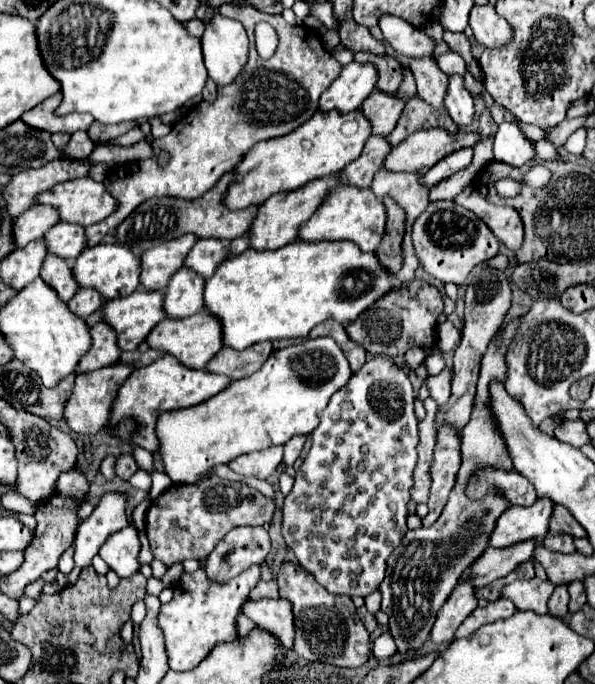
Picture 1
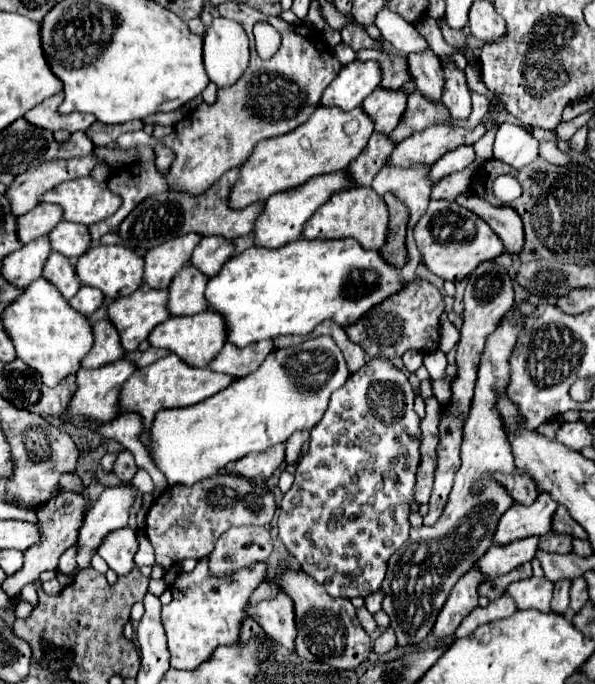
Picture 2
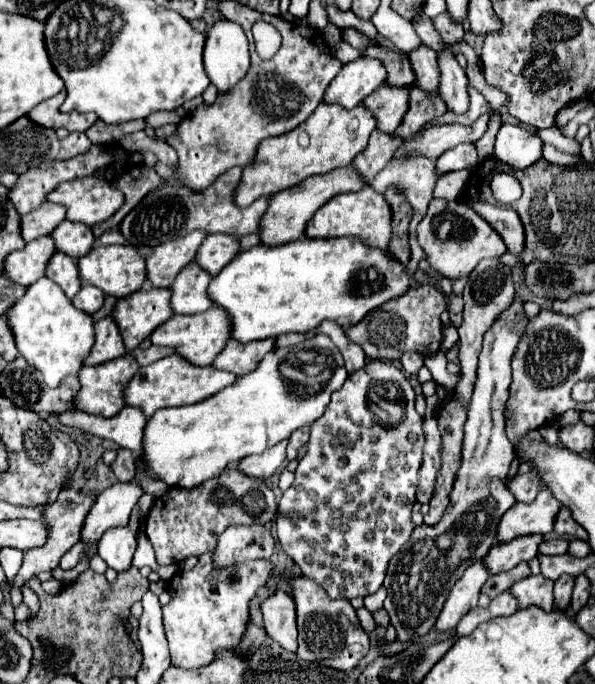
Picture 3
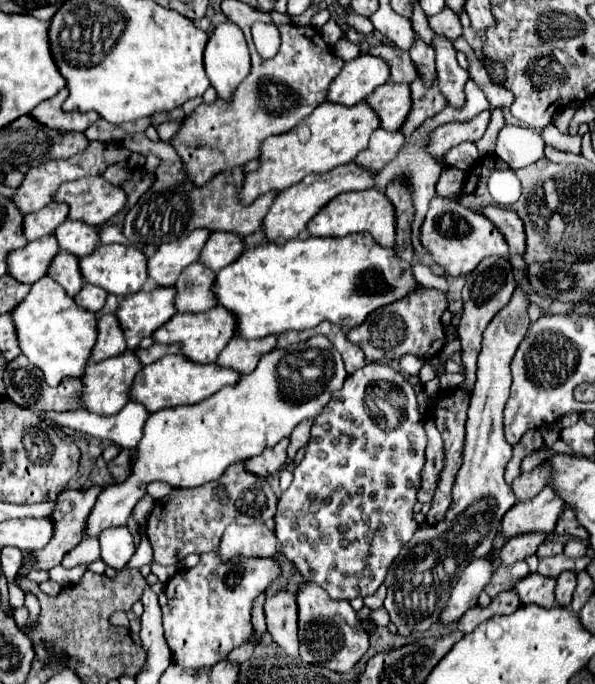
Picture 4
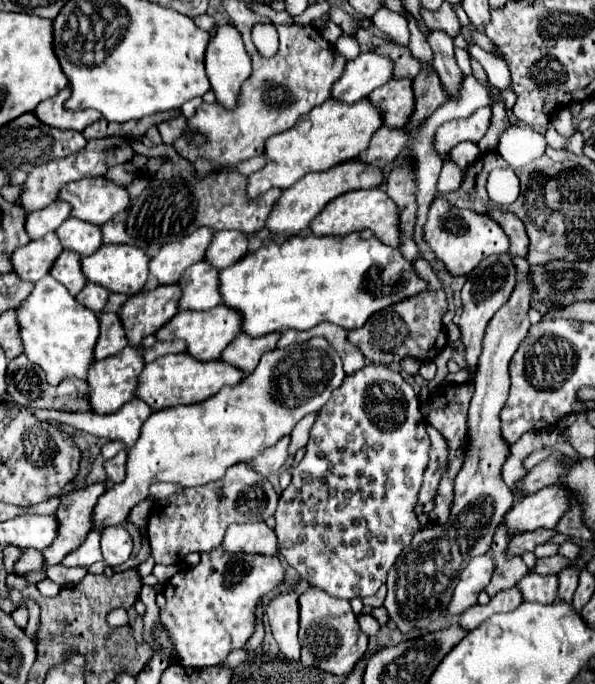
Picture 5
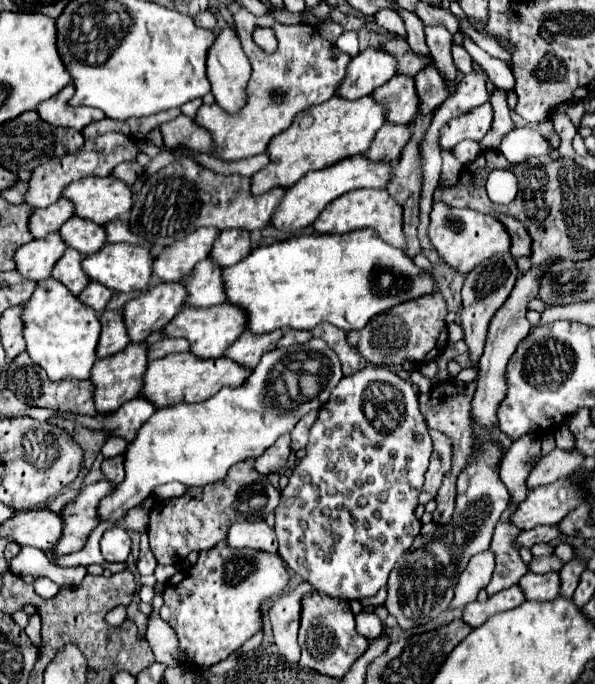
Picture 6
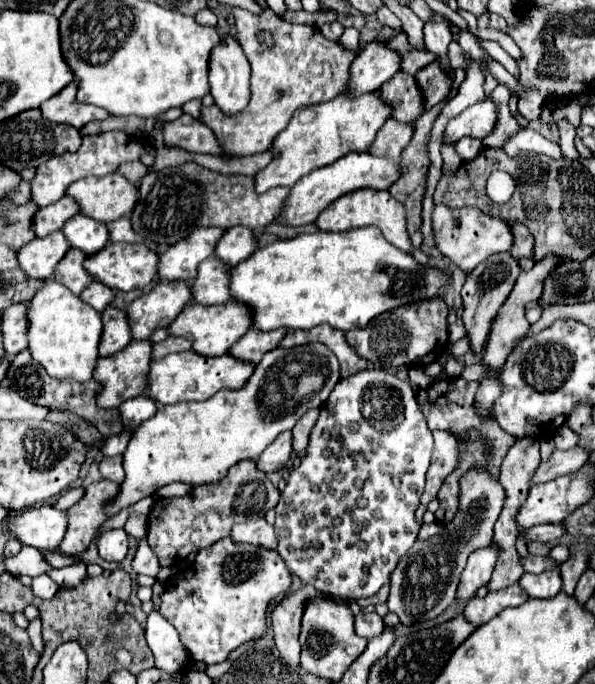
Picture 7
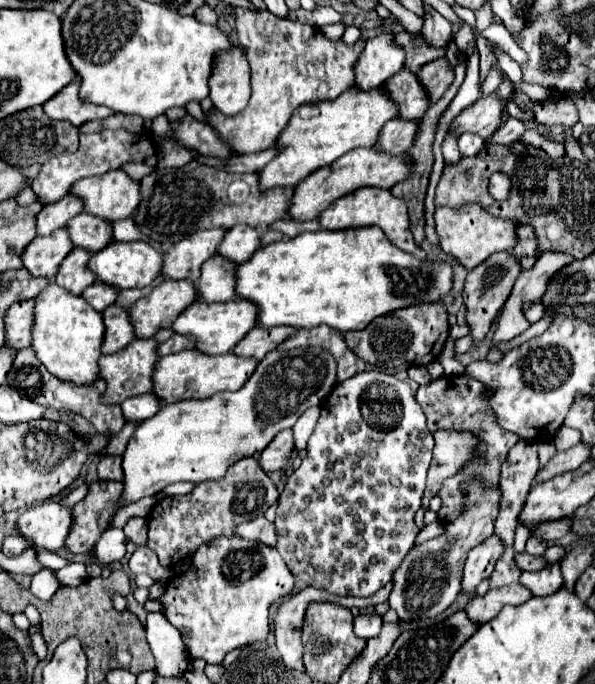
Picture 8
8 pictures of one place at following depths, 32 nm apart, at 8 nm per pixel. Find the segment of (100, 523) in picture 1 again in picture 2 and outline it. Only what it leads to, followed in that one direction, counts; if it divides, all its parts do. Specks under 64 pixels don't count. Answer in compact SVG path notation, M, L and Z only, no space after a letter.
M116 486L102 492L102 496L92 506L92 510L88 512L78 530L76 562L79 570L90 566L92 556L96 554L98 546L102 544L108 532L128 526L134 494L136 494L134 486Z

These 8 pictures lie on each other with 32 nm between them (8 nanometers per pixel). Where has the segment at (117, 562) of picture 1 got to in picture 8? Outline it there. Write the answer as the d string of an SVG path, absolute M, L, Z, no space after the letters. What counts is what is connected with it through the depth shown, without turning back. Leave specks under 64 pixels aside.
M118 528L104 530L100 540L94 546L96 560L100 564L112 564L112 562L122 560L126 554L126 542L128 542L128 538L126 538L124 530L118 530Z

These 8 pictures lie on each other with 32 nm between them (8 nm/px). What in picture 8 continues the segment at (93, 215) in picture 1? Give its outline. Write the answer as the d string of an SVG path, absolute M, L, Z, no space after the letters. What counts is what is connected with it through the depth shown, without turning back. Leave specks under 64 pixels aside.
M118 168L104 176L78 180L72 184L70 194L82 198L84 212L114 222L132 216L140 202L140 184Z

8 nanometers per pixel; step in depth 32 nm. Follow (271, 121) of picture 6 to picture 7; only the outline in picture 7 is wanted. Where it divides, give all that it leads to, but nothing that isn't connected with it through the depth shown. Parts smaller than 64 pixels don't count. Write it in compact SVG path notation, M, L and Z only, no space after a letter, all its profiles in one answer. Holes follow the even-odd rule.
M232 8L232 14L236 20L236 38L252 66L252 96L248 106L234 116L224 114L218 106L202 106L198 120L214 132L224 158L242 158L270 150L272 140L288 126L298 108L336 98L348 82L350 64L356 58L356 52L348 52L340 44L326 40L316 26L280 20L270 8L260 16L242 8ZM260 30L272 32L274 48L266 48L258 42L256 34Z

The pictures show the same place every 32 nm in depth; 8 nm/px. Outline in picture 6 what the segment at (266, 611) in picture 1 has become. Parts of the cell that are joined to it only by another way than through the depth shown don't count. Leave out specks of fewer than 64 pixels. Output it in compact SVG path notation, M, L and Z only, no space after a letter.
M302 582L296 590L274 600L268 610L276 646L288 662L300 660L300 646L296 640L298 626L300 626L300 596L304 596L304 592L312 592L312 590L314 588L308 582Z

